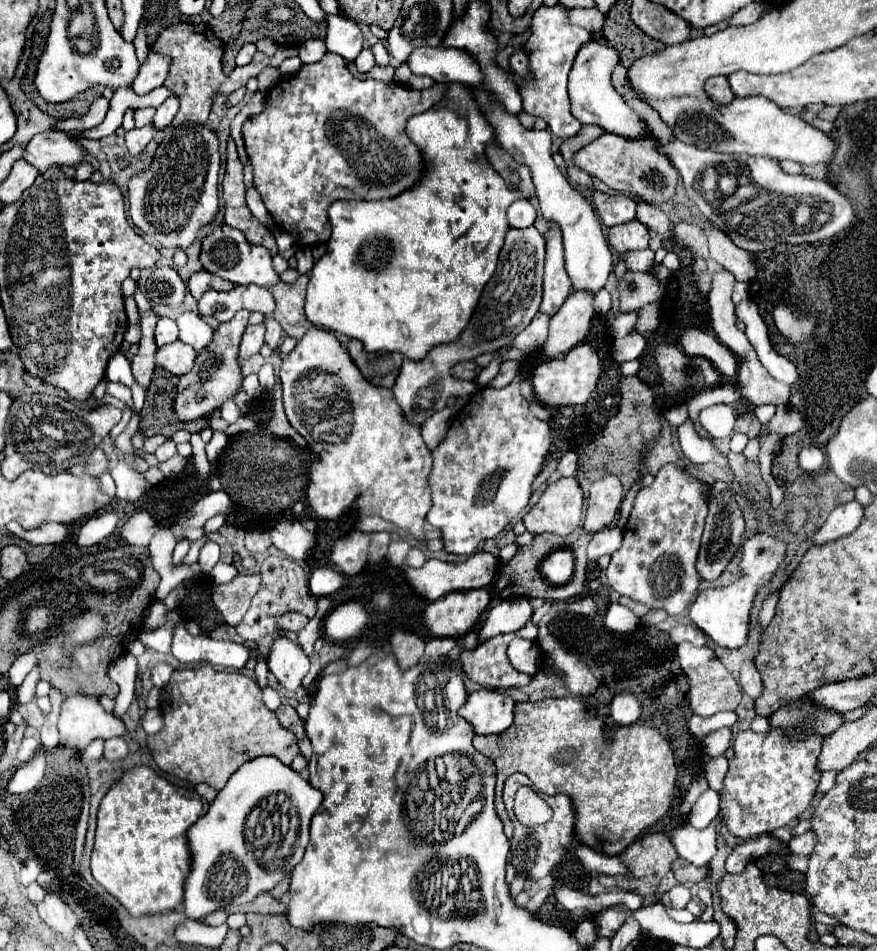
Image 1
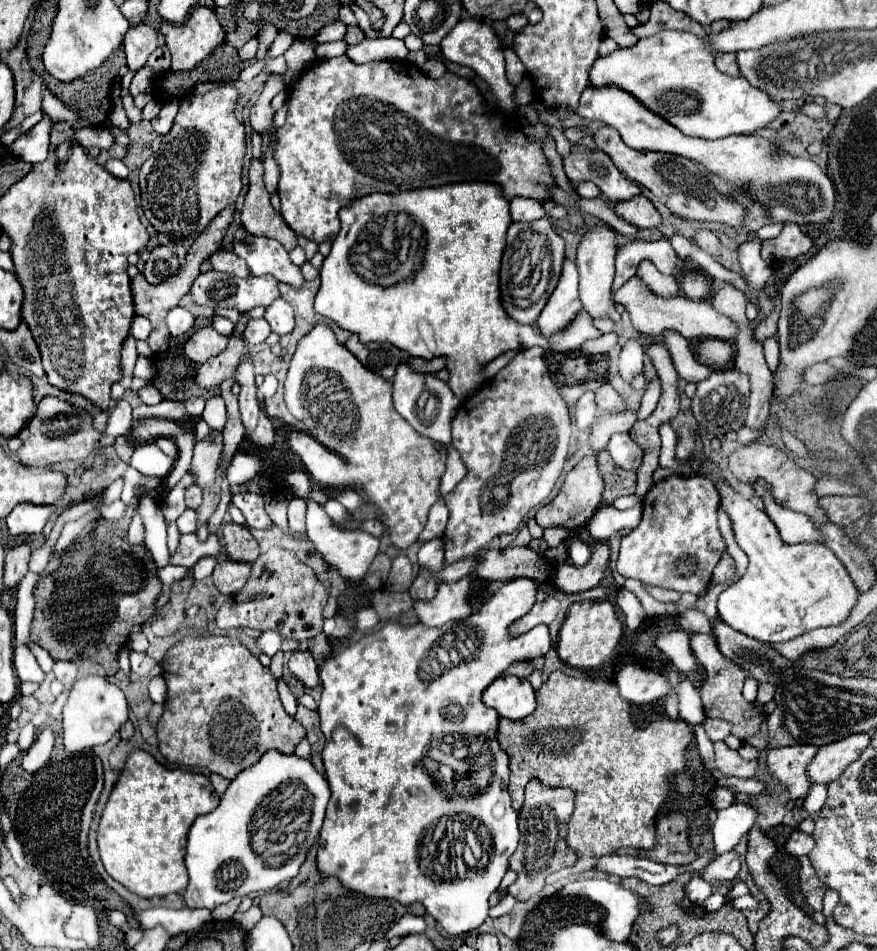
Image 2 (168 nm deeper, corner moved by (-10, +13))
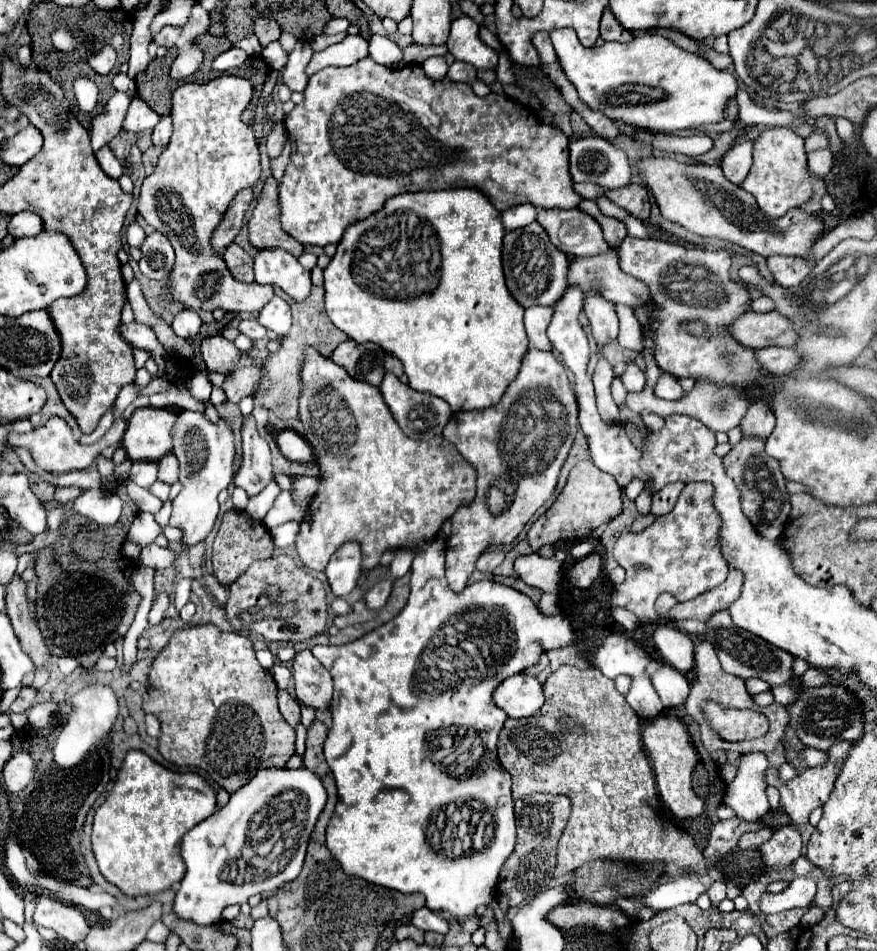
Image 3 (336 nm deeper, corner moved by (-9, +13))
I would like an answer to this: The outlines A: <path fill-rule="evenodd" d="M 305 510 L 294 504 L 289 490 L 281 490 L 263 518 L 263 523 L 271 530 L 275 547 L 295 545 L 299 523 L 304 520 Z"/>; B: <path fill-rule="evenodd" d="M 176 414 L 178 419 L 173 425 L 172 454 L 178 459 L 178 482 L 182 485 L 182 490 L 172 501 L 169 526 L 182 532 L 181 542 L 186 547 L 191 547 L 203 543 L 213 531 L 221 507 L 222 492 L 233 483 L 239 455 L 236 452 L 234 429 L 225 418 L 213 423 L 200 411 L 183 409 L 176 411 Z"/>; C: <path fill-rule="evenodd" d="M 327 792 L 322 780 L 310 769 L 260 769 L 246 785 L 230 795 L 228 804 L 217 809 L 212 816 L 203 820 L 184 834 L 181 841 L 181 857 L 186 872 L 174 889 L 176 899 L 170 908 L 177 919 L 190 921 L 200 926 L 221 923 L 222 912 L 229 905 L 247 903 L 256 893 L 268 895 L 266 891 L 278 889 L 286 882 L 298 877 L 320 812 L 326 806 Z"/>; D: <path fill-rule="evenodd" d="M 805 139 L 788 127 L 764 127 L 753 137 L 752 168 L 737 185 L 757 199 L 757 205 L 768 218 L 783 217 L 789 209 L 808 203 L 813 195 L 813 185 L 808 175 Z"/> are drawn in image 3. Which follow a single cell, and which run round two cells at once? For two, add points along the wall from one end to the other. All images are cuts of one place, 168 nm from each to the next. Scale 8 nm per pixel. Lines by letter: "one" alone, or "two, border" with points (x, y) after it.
A: two, border (298, 524), (295, 521), (289, 520), (270, 529)
B: one
C: one
D: one

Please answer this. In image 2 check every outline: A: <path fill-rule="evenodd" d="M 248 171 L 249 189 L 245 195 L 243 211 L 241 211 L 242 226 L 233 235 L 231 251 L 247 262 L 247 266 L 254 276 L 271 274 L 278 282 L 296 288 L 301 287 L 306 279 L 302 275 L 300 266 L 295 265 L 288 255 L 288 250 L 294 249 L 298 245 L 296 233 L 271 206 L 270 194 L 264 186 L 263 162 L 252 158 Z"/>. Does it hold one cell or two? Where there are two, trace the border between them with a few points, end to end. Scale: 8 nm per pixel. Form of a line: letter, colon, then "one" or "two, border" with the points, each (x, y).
A: two, border (242, 225), (253, 234), (276, 239), (287, 250)

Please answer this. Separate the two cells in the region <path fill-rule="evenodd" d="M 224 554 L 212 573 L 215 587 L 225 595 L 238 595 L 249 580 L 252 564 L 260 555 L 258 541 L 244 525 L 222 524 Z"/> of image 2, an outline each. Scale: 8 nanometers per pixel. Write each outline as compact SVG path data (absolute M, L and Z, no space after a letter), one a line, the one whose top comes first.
M222 524L221 529L224 555L234 561L253 564L260 555L258 541L250 533L249 528L244 525Z
M224 554L220 558L212 573L215 587L225 595L238 595L249 580L252 564L231 560Z

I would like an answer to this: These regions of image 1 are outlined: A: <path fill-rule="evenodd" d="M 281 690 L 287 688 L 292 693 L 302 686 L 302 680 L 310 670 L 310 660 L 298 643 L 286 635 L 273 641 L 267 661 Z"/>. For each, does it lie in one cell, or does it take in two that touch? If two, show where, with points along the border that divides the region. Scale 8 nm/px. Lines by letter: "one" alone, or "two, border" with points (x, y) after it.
A: one

